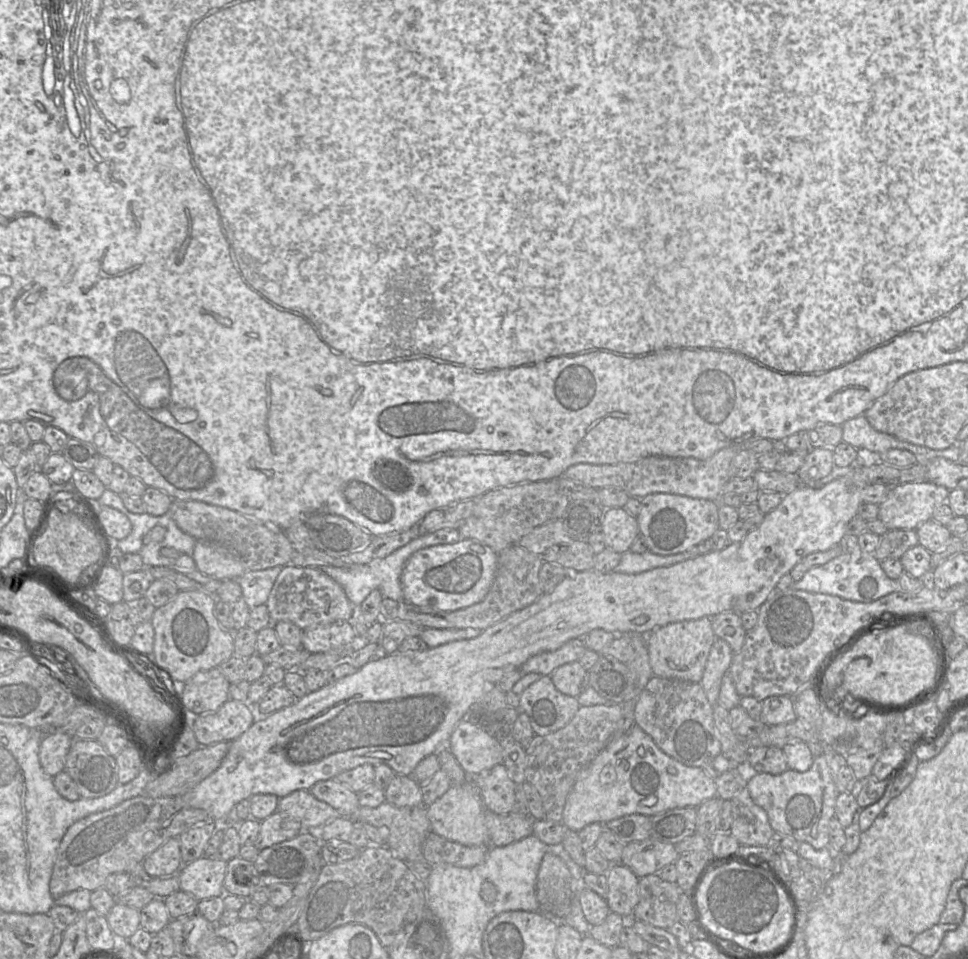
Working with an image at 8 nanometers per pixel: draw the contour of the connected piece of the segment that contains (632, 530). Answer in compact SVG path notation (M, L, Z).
M612 507L603 511L601 531L606 547L620 554L630 550L639 535L636 517L624 507Z

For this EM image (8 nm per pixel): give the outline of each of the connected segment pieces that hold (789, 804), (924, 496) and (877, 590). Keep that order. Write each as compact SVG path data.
M826 756L814 758L806 772L787 769L779 775L750 771L746 786L753 802L765 810L775 833L806 842L814 849L826 848L829 843L829 822L835 817L838 790L827 764Z
M930 481L892 487L879 507L879 519L889 530L916 530L932 519L935 509L948 501L950 490Z
M859 546L851 551L845 551L823 565L809 569L799 581L792 583L791 588L834 595L842 599L863 603L872 602L893 592L901 591L899 581L887 576L881 561L873 553L867 553Z

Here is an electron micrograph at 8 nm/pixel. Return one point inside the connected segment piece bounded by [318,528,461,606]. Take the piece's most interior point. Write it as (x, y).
(384, 574)

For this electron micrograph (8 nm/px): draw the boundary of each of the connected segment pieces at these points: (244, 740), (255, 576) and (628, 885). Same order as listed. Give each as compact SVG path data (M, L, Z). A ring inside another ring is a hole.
M851 467L847 470L834 468L833 479L824 486L798 487L783 495L781 503L765 514L757 529L720 551L710 551L638 574L600 573L593 569L569 572L553 591L543 593L531 605L486 628L475 638L428 647L424 651L379 653L378 658L370 660L354 673L308 692L288 707L266 717L258 717L247 731L230 742L220 766L182 795L184 802L192 808L207 811L213 821L225 821L240 801L253 795L273 794L283 798L296 790L309 790L319 781L334 779L341 772L363 764L385 764L395 774L411 776L421 760L446 747L457 724L467 717L472 705L486 693L486 688L498 684L504 676L541 652L557 650L569 640L582 638L594 629L615 635L648 635L656 628L674 622L713 617L723 612L743 614L757 611L780 578L790 573L802 559L841 544L848 523L858 515L863 503L863 489L851 478Z
M275 566L264 570L246 571L237 579L241 586L244 600L250 609L267 602L274 582L283 567Z
M622 863L612 864L606 873L608 892L606 901L610 912L631 918L639 902L639 877Z

